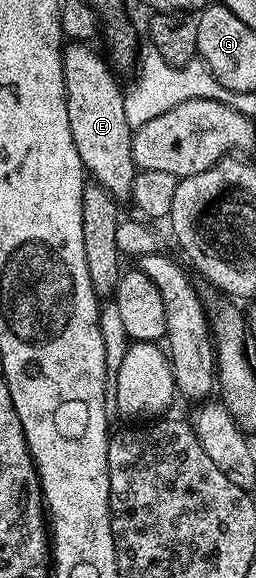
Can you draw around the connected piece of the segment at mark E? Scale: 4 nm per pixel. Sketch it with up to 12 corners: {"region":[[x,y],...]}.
{"region":[[63,46],[66,115],[85,174],[128,199],[138,172],[113,66]]}

